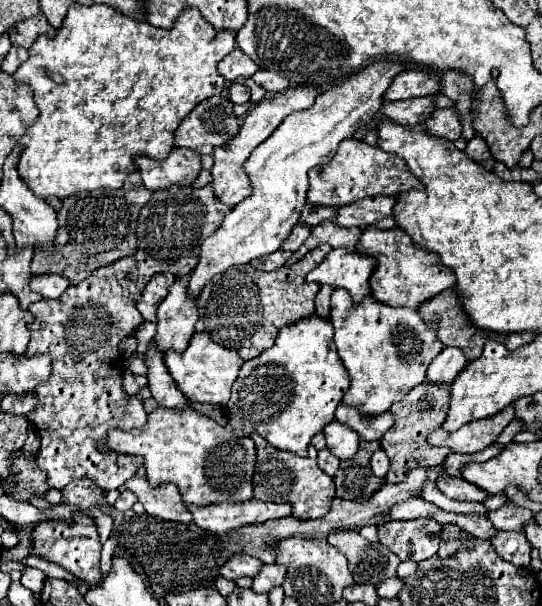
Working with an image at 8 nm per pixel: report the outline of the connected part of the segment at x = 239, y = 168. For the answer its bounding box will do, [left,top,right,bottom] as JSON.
[211,87,319,207]

